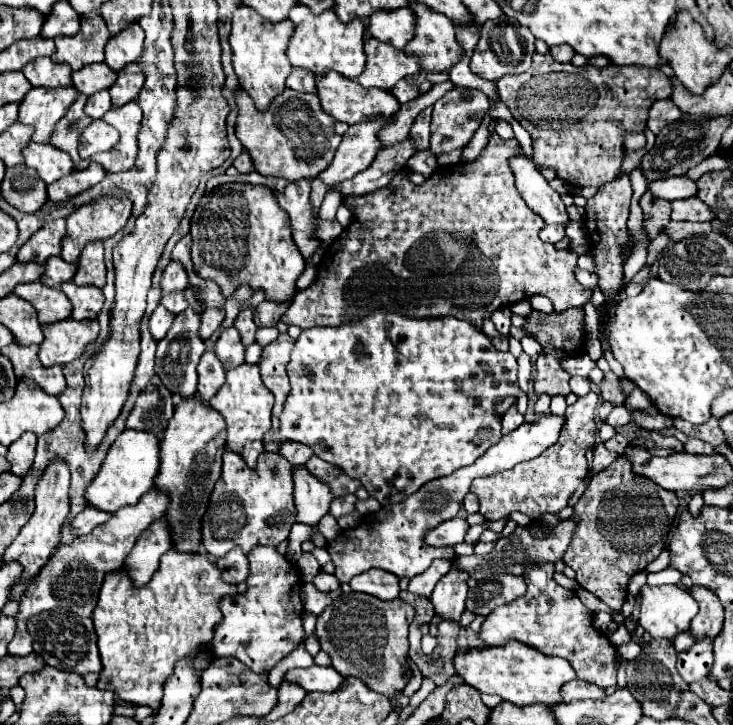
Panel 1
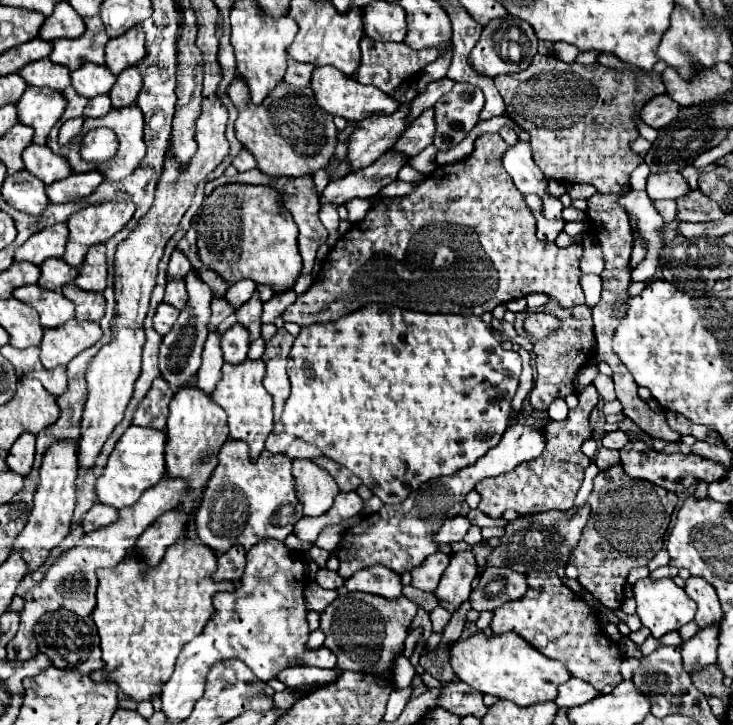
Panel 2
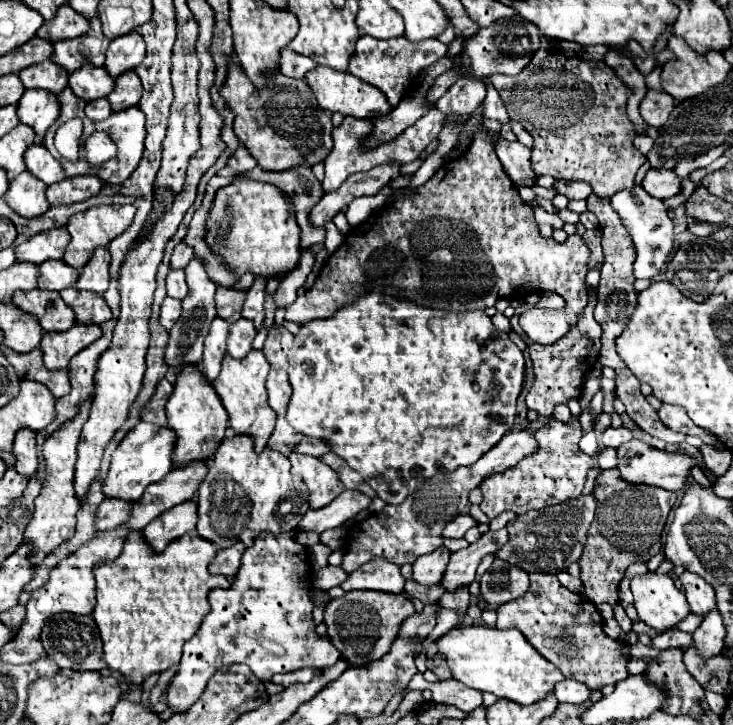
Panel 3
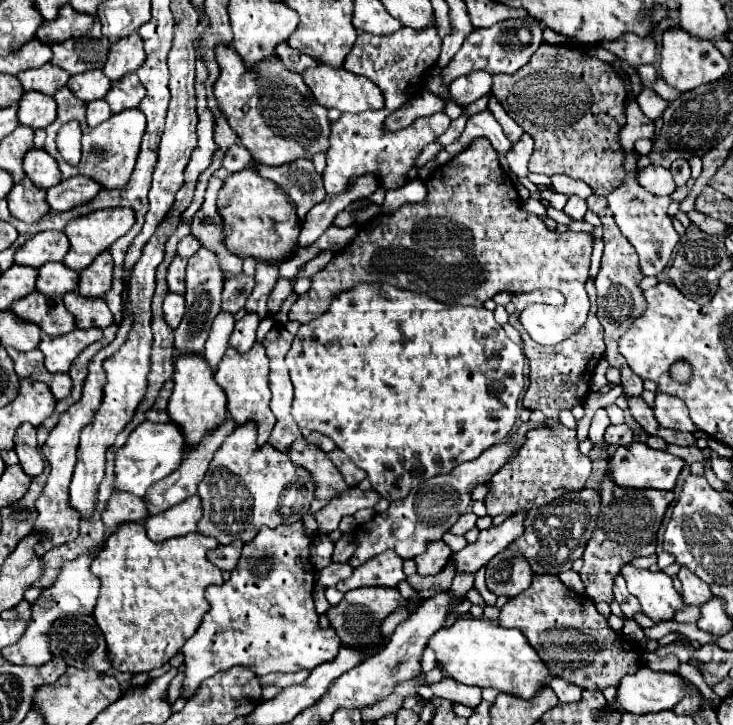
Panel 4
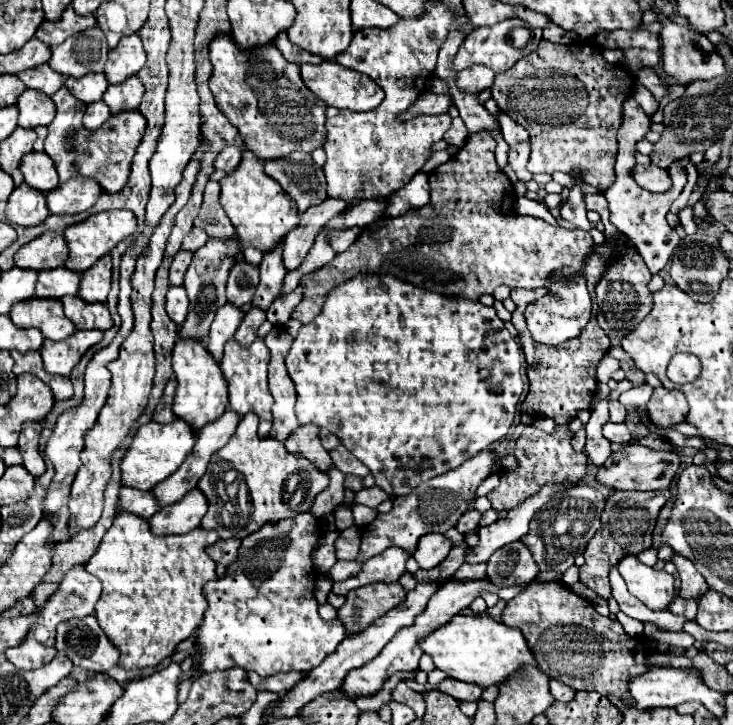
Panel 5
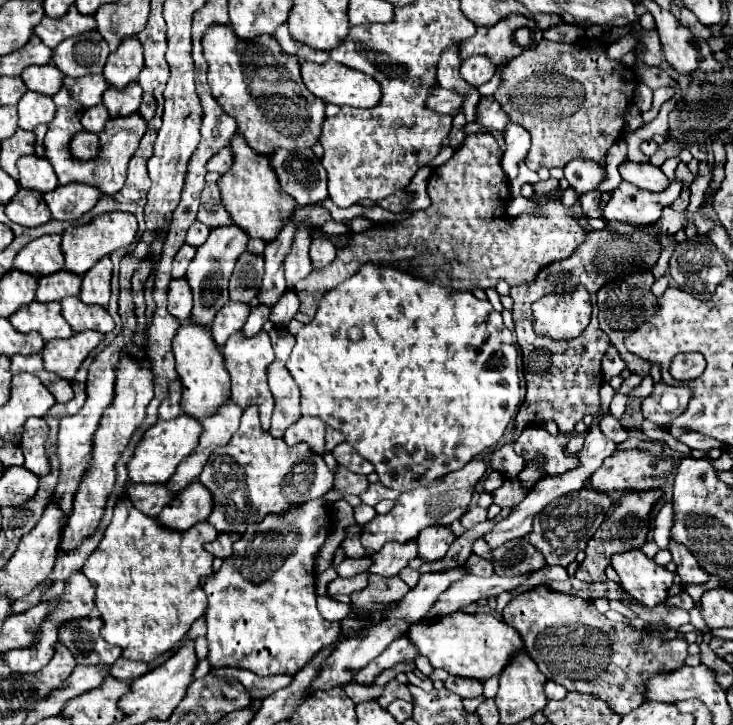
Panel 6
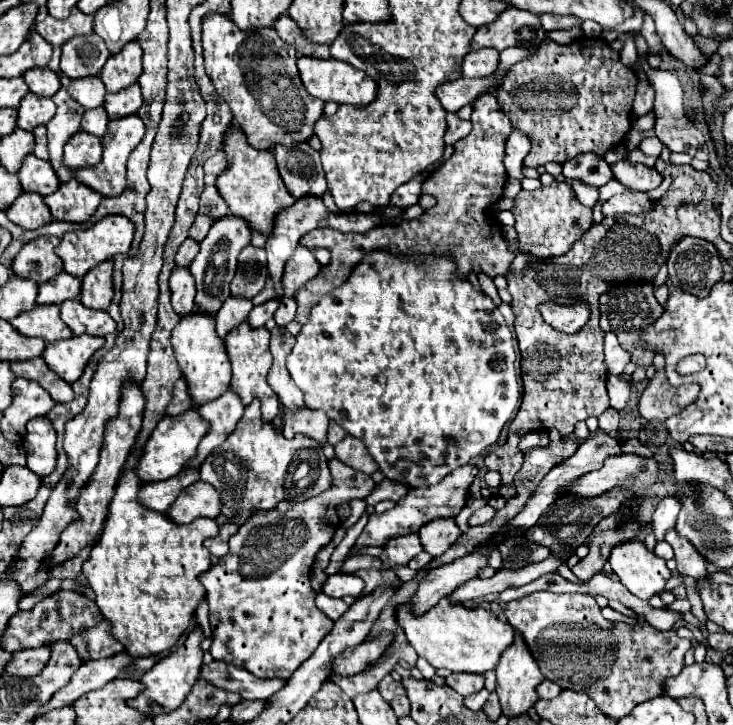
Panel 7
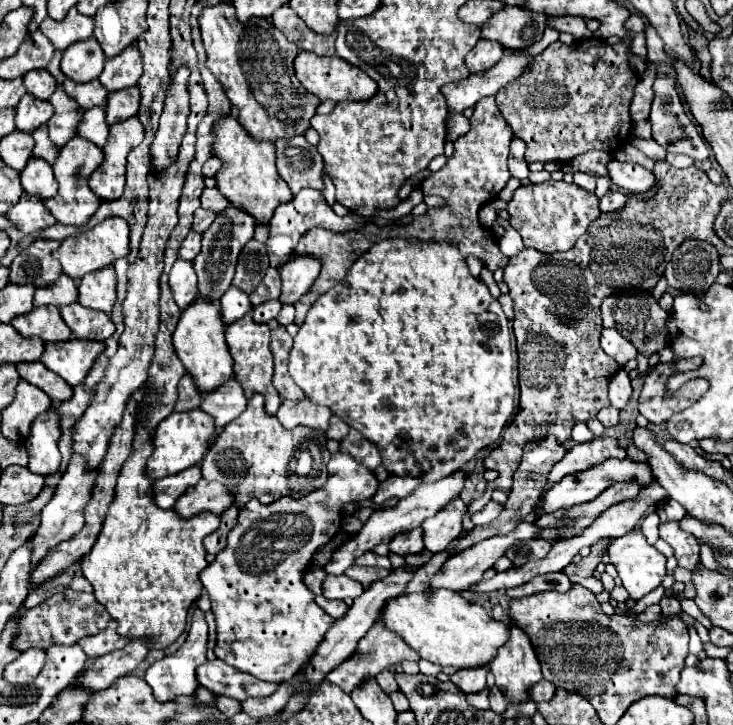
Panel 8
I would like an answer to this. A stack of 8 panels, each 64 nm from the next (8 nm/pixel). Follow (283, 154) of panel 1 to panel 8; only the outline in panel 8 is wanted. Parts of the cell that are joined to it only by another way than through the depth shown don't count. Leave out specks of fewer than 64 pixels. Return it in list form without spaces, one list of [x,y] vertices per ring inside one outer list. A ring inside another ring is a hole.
[[[228,2],[208,6],[200,14],[200,30],[208,56],[206,68],[222,84],[224,94],[236,112],[236,120],[254,140],[276,142],[280,138],[288,140],[306,134],[320,100],[306,92],[296,80],[296,44],[288,42],[268,20],[252,18],[248,24],[240,24]]]

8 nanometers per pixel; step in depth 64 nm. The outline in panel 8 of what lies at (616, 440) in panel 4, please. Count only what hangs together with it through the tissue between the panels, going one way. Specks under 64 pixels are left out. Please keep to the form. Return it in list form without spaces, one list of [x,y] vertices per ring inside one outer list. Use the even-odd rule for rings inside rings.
[[[608,406],[608,408],[600,410],[600,414],[598,414],[598,420],[604,424],[604,428],[616,426],[620,420],[620,411],[616,410],[614,406]]]

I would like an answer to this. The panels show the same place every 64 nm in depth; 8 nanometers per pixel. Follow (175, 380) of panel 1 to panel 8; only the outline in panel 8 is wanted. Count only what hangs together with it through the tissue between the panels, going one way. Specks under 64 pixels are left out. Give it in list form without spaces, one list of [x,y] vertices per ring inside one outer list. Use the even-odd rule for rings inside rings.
[[[228,206],[224,212],[216,216],[212,226],[202,236],[200,254],[194,258],[194,268],[198,274],[198,298],[212,300],[214,304],[218,304],[220,296],[224,296],[224,292],[230,288],[238,254],[244,248],[244,244],[252,240],[254,226],[256,226],[254,218],[234,206]]]

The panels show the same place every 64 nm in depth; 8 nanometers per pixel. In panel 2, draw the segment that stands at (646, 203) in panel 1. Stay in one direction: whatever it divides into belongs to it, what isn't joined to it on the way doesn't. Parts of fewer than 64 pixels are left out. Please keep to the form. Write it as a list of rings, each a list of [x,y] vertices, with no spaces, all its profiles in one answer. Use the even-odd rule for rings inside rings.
[[[656,200],[656,210],[660,210],[660,216],[664,216],[664,224],[670,224],[676,218],[676,201]]]

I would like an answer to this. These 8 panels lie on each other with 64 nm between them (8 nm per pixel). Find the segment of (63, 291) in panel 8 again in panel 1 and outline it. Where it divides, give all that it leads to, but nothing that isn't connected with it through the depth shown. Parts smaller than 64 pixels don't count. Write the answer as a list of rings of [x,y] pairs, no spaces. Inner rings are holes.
[[[52,256],[50,260],[46,260],[46,270],[40,278],[40,282],[44,286],[54,286],[58,288],[62,282],[68,282],[72,280],[72,276],[76,274],[76,264],[68,264],[64,262],[60,256]]]

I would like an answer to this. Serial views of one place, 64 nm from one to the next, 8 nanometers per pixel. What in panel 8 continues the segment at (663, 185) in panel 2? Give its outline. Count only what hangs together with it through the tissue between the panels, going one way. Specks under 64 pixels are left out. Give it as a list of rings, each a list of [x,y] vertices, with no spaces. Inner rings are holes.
[[[610,160],[608,162],[608,172],[610,172],[612,182],[616,182],[618,186],[622,186],[630,192],[646,192],[656,184],[656,178],[652,176],[652,170],[646,170],[640,164]]]

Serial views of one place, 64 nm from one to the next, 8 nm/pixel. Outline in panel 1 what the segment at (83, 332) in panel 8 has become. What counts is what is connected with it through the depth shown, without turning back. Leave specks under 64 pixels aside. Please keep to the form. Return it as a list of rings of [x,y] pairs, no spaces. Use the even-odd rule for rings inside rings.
[[[68,282],[68,284],[62,284],[62,292],[72,302],[72,318],[74,320],[96,318],[102,304],[104,304],[104,294],[102,294],[100,288],[78,286],[74,282]]]

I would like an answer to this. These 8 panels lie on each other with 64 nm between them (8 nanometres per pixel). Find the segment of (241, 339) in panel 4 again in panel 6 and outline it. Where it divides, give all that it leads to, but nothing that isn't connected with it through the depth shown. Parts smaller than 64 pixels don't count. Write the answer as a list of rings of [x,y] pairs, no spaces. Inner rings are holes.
[[[256,306],[256,308],[252,308],[246,324],[242,326],[242,334],[244,334],[244,336],[254,336],[254,334],[258,334],[258,332],[262,330],[264,322],[268,320],[268,316],[270,316],[270,308],[268,308],[268,306]]]

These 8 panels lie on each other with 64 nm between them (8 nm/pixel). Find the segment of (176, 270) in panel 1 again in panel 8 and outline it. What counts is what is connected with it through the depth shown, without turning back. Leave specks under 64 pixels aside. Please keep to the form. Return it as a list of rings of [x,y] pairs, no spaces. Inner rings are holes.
[[[198,208],[196,212],[194,212],[194,224],[192,224],[192,230],[196,230],[196,232],[206,232],[208,228],[210,228],[210,224],[214,222],[214,218],[216,218],[216,214],[212,214],[210,210],[204,210],[204,208]]]

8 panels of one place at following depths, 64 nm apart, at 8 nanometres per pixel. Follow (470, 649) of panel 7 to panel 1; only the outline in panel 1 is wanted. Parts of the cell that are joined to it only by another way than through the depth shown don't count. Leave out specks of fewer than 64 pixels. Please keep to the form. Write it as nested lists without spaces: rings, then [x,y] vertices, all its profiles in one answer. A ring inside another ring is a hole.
[[[510,640],[502,648],[484,648],[480,652],[470,650],[466,654],[458,654],[454,658],[456,672],[476,690],[484,694],[498,694],[506,702],[514,702],[516,706],[528,704],[546,704],[554,706],[562,702],[560,688],[576,678],[572,664],[558,656],[544,656],[542,652],[524,646],[516,640]]]

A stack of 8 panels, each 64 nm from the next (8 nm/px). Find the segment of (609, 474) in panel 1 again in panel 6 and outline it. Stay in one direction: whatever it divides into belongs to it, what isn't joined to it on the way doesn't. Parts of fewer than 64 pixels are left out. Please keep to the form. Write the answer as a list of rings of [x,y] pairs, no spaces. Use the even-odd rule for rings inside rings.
[[[648,490],[648,492],[626,492],[616,504],[606,512],[604,524],[596,530],[596,534],[588,540],[586,558],[576,570],[576,578],[582,582],[606,582],[606,566],[610,566],[610,558],[616,552],[626,552],[630,548],[642,548],[648,532],[650,532],[650,512],[654,504],[664,496],[664,490]]]

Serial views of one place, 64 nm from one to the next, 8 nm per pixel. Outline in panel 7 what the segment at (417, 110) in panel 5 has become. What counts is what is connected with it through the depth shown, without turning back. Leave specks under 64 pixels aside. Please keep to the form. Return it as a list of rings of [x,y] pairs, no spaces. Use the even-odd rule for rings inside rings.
[[[494,76],[488,78],[462,78],[456,82],[446,82],[440,88],[436,88],[436,96],[446,112],[458,112],[462,106],[472,104],[480,94],[490,92],[490,84],[494,82]]]

